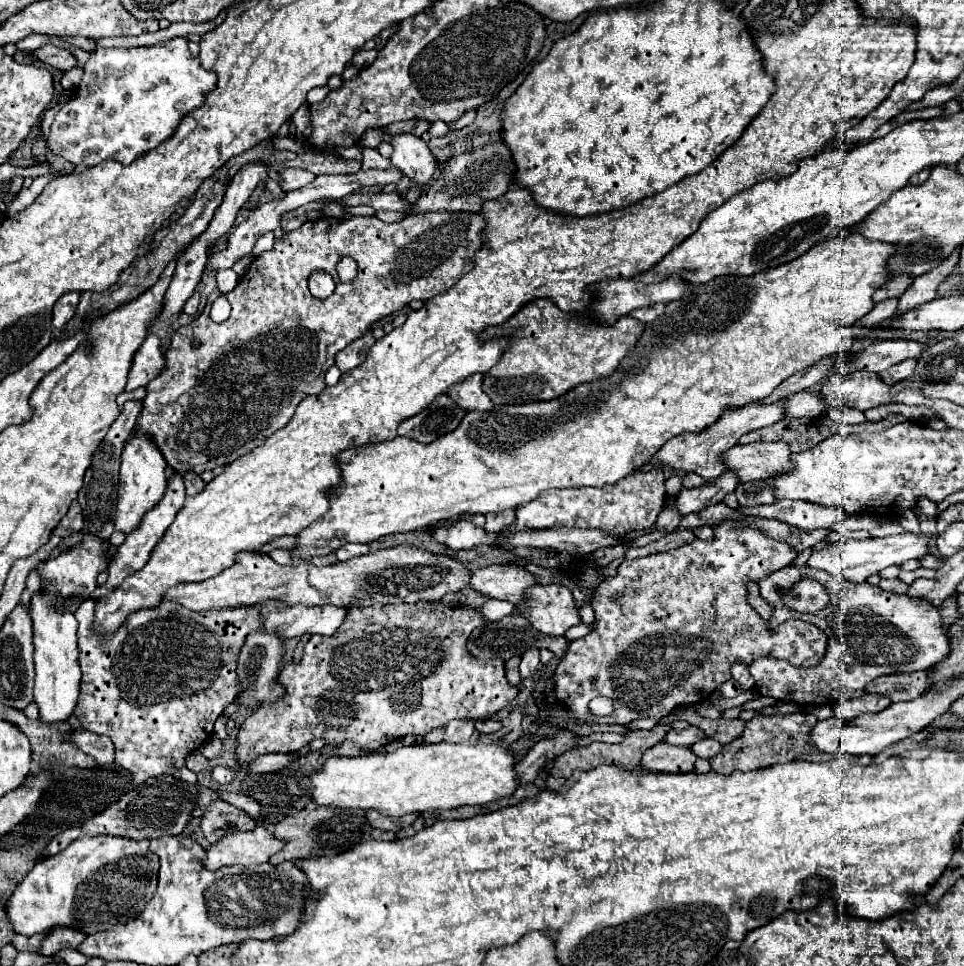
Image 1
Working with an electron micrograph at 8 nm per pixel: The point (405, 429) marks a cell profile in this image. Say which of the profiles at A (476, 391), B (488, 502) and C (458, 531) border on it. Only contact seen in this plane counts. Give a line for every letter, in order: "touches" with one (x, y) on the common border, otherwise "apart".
A: touches (456, 401)
B: touches (434, 439)
C: apart

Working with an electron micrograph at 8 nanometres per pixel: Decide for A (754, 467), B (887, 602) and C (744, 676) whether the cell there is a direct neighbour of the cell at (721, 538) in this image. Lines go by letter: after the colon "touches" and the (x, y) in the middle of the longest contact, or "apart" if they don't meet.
A: apart
B: touches (791, 663)
C: touches (733, 664)

